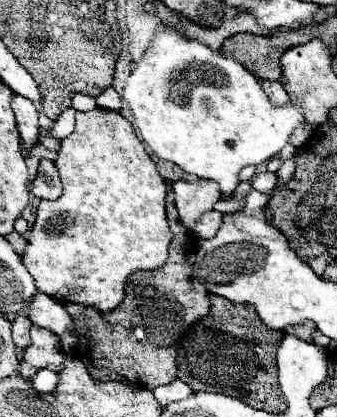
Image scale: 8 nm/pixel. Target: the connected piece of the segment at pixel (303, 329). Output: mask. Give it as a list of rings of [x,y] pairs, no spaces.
[[[306,321],[303,324],[288,326],[285,329],[286,334],[297,335],[303,341],[311,341],[311,331],[313,331],[313,322]]]

